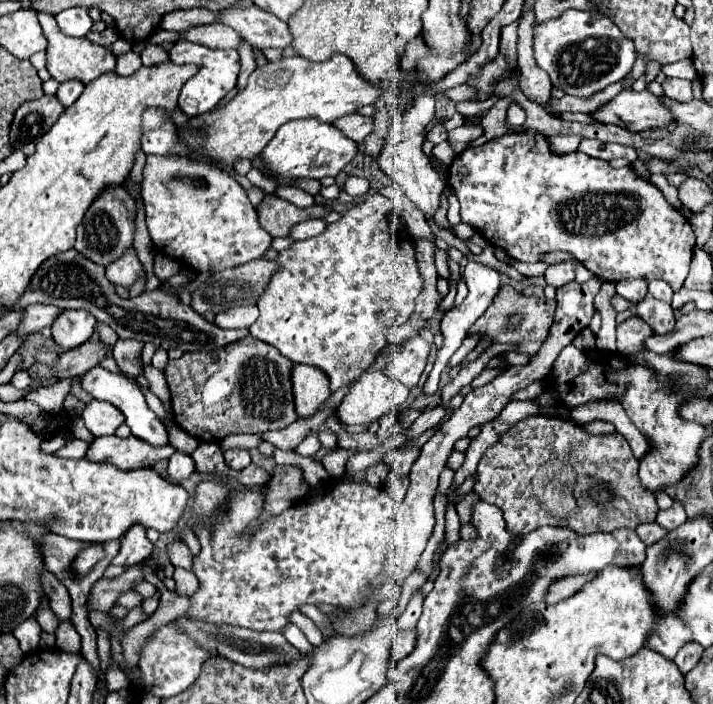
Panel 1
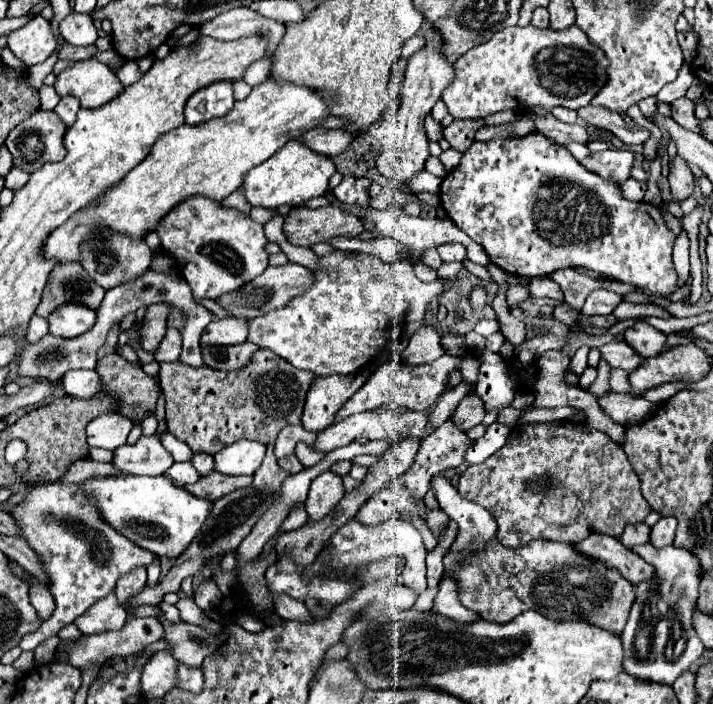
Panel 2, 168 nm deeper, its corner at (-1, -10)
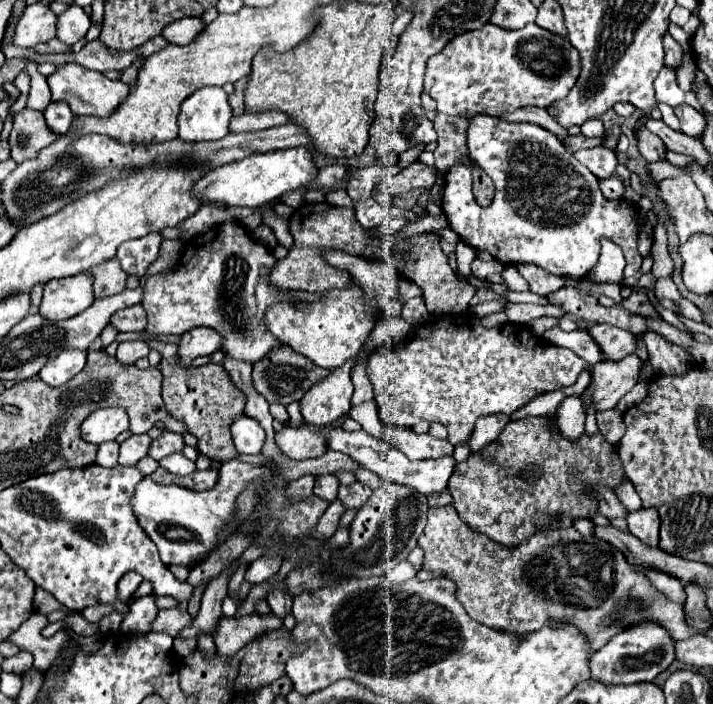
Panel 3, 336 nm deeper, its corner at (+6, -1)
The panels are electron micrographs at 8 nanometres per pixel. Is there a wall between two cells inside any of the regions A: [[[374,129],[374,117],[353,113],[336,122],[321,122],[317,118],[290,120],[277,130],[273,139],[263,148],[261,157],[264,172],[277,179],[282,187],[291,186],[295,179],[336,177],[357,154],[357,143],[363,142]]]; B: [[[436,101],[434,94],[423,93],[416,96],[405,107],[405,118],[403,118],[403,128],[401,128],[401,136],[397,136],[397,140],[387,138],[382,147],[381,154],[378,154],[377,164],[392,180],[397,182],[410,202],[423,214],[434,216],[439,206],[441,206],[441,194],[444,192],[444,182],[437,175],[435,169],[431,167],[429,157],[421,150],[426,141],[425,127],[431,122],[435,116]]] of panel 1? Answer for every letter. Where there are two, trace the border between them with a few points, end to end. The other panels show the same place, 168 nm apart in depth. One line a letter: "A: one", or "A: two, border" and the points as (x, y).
A: two, border (333, 123), (341, 132), (356, 143)
B: one

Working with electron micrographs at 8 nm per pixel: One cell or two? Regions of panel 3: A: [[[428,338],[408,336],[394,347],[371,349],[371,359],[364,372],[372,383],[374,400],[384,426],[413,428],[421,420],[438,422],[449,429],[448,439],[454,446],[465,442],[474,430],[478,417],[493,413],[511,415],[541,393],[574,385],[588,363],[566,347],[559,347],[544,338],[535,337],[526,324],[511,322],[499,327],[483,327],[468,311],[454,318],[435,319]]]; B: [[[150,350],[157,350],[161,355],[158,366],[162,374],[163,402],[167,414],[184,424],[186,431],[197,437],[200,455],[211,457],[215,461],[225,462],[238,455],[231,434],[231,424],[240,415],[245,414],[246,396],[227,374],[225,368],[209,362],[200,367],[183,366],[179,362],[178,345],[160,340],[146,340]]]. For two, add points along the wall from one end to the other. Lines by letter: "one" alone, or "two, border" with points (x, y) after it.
A: one
B: one

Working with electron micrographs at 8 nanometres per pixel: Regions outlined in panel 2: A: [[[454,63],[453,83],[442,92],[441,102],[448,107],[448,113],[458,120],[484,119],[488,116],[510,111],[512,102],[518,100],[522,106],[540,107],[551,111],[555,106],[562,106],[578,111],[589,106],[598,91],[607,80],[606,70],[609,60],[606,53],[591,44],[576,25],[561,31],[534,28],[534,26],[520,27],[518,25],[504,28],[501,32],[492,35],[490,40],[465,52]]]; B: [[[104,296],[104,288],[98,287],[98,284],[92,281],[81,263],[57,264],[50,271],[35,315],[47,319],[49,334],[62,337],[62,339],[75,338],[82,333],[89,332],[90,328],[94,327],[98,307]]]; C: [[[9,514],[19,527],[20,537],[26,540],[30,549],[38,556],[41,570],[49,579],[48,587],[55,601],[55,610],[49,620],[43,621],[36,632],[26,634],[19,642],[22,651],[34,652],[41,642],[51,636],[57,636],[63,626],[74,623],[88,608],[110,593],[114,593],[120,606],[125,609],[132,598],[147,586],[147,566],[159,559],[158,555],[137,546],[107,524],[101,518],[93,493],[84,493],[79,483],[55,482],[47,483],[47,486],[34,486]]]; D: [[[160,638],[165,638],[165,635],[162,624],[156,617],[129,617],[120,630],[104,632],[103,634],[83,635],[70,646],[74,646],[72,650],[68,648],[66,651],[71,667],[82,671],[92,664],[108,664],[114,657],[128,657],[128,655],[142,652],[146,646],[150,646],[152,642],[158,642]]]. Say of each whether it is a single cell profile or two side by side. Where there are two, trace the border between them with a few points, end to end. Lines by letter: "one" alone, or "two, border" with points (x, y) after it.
A: one
B: two, border (96, 311), (79, 302), (66, 302), (57, 306), (47, 318)
C: two, border (145, 569), (141, 566), (123, 575), (117, 581), (114, 592)
D: one

